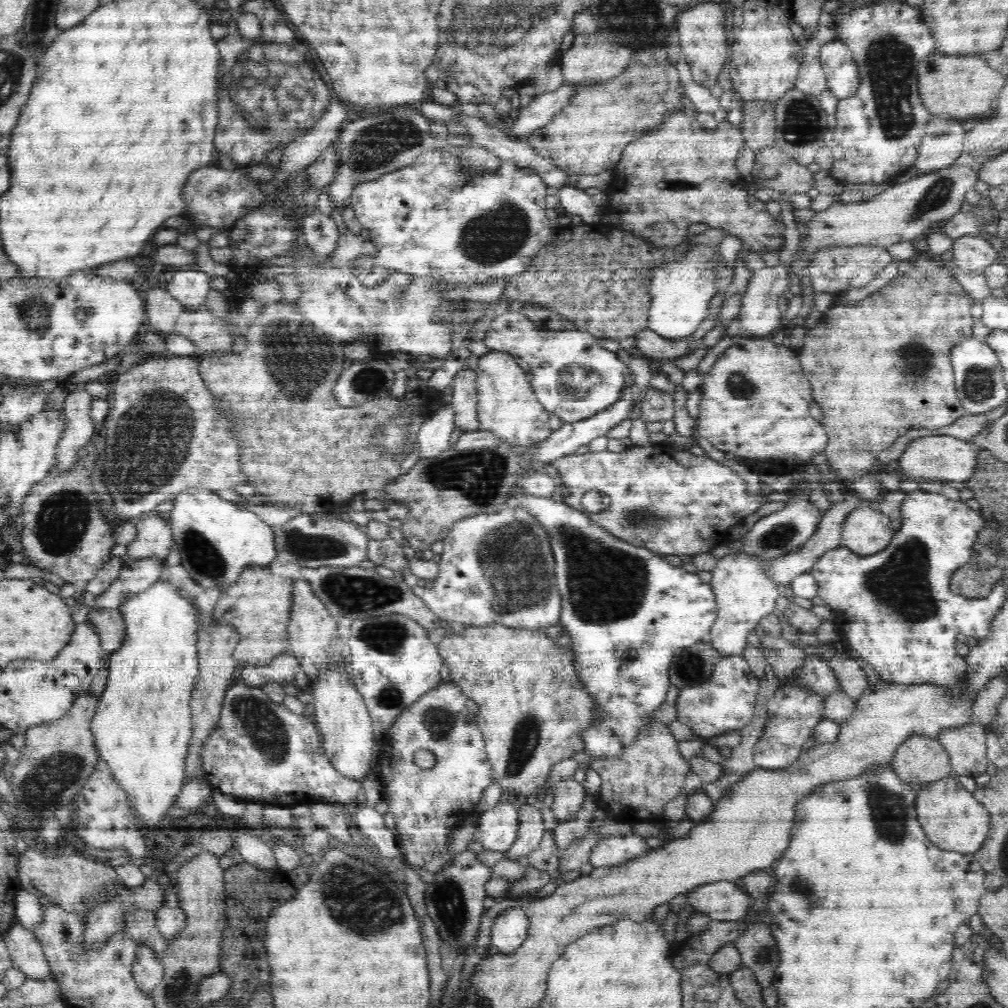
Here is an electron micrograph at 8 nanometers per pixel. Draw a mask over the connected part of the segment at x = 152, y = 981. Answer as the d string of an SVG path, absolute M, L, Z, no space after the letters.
M139 943L132 967L138 989L151 993L162 982L165 974L161 958L148 945Z

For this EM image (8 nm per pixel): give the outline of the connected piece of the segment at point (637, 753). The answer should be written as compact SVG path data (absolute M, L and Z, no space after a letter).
M654 721L648 727L642 728L642 732L624 750L622 756L618 756L618 758L596 758L587 764L602 777L599 792L600 802L611 812L611 818L614 822L623 823L635 818L650 818L651 816L662 817L664 806L676 796L684 793L684 782L691 767L689 762L680 754L678 744L679 741L672 735L670 728L665 723Z

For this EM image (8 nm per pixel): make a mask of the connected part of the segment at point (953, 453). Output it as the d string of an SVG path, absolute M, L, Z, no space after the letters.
M930 435L910 443L903 451L898 464L902 474L912 478L912 480L918 480L918 478L924 478L924 480L952 480L952 482L958 482L956 484L958 486L974 474L979 452L979 448L969 441L954 436Z

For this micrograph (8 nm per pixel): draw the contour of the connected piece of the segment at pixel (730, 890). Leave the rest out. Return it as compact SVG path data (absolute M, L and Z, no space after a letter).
M722 880L695 887L688 894L688 904L694 913L707 914L711 920L738 921L753 904L753 897L734 882Z

